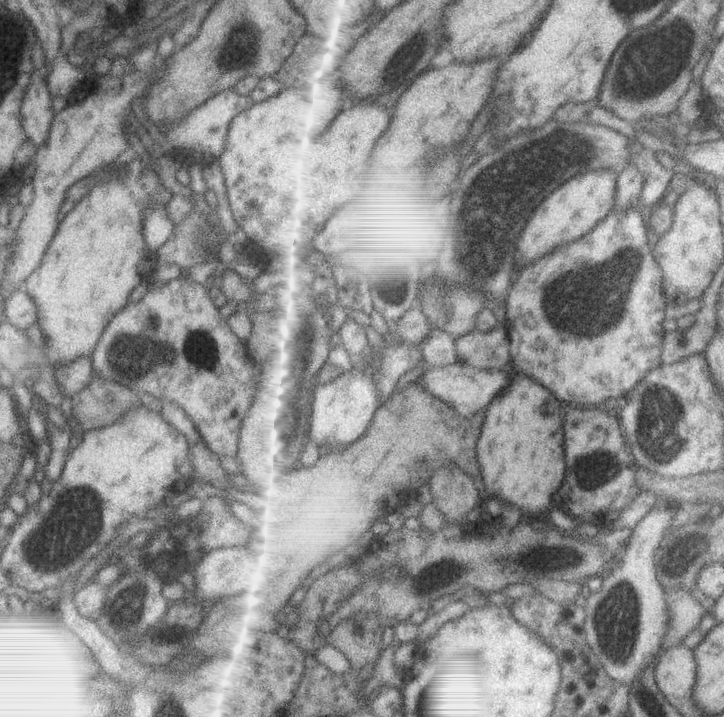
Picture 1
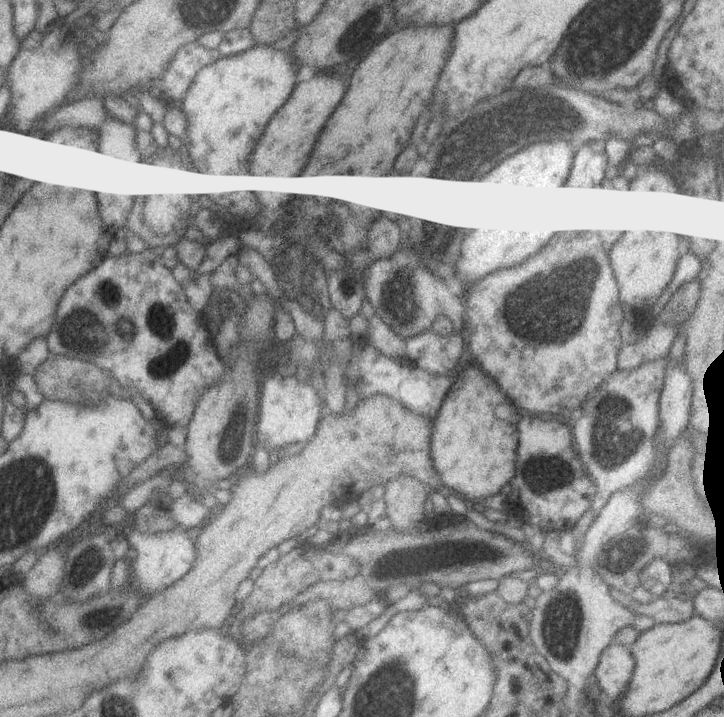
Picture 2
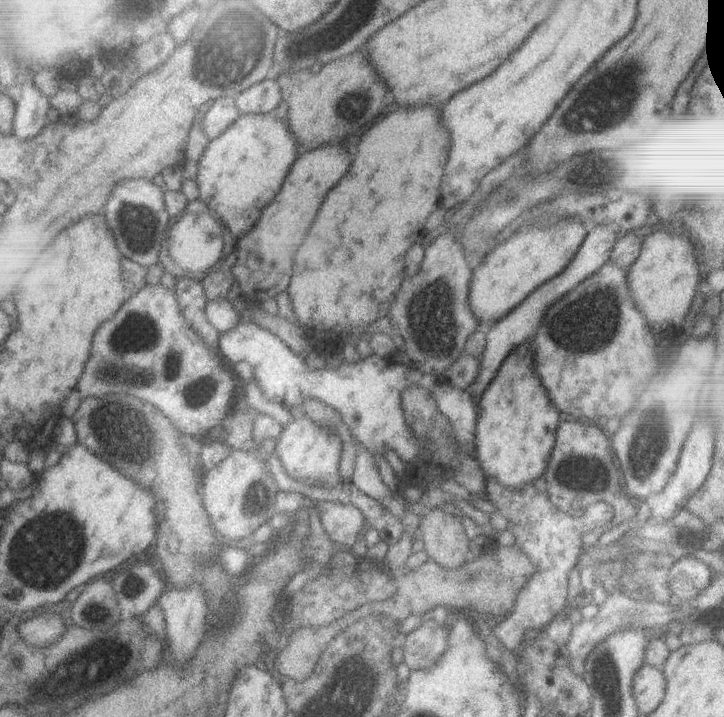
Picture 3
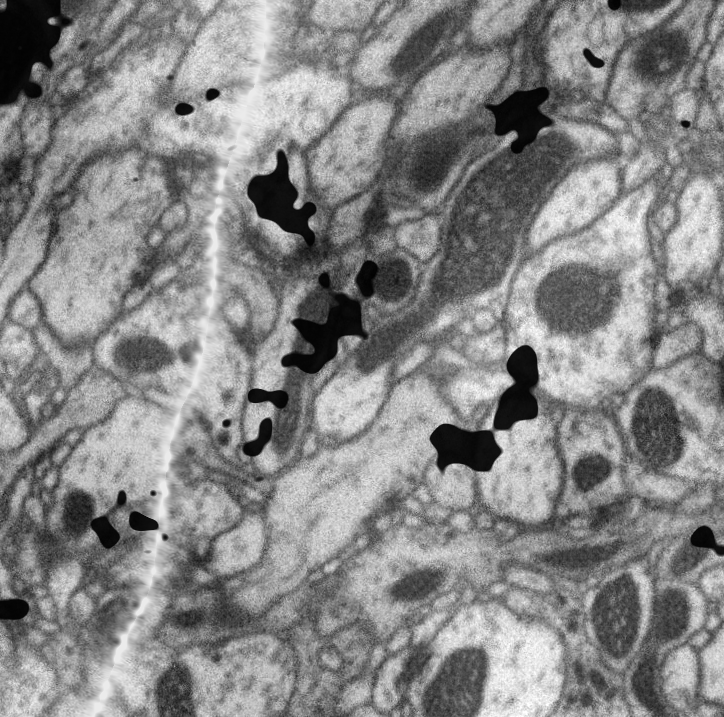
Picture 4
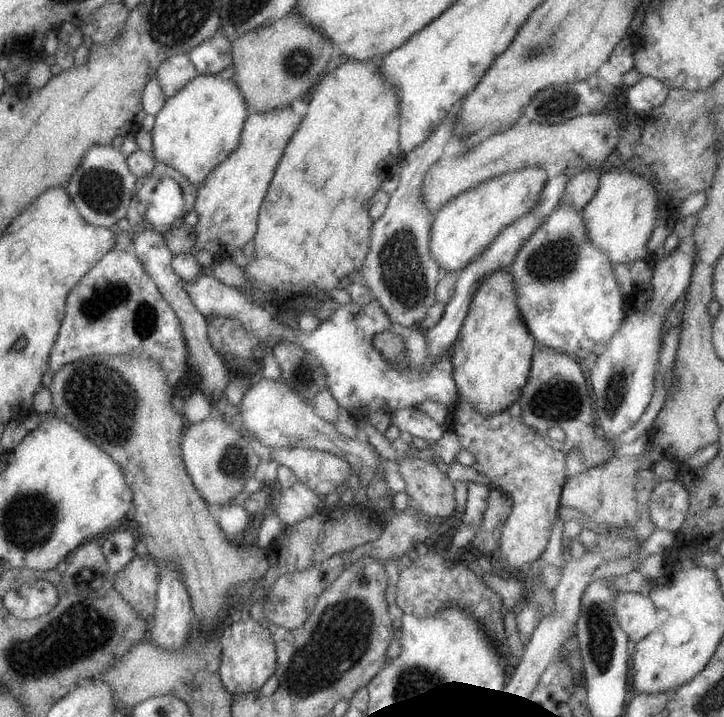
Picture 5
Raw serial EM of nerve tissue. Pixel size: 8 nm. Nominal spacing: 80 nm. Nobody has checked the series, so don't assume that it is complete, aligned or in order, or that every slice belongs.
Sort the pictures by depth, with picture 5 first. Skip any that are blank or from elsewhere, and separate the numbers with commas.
5, 3, 2, 1, 4

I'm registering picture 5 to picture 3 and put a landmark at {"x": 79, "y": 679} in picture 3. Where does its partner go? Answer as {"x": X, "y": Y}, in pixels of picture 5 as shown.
{"x": 70, "y": 646}

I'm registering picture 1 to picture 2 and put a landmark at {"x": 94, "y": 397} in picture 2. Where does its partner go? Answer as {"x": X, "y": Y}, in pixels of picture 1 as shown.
{"x": 141, "y": 425}

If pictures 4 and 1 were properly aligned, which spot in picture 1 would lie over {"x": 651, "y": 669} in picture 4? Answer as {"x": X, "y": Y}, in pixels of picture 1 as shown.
{"x": 650, "y": 669}

